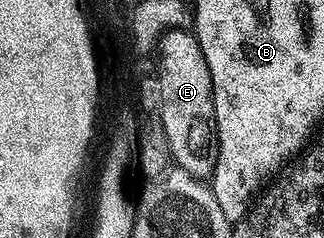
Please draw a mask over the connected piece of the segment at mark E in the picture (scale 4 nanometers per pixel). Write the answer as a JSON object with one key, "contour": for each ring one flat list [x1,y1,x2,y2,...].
{"contour":[[186,29,172,30,165,35,159,45,160,52,159,113,161,121,165,123,173,162,199,180,208,179,217,164,217,127,213,124,215,108,211,72,196,35]]}

